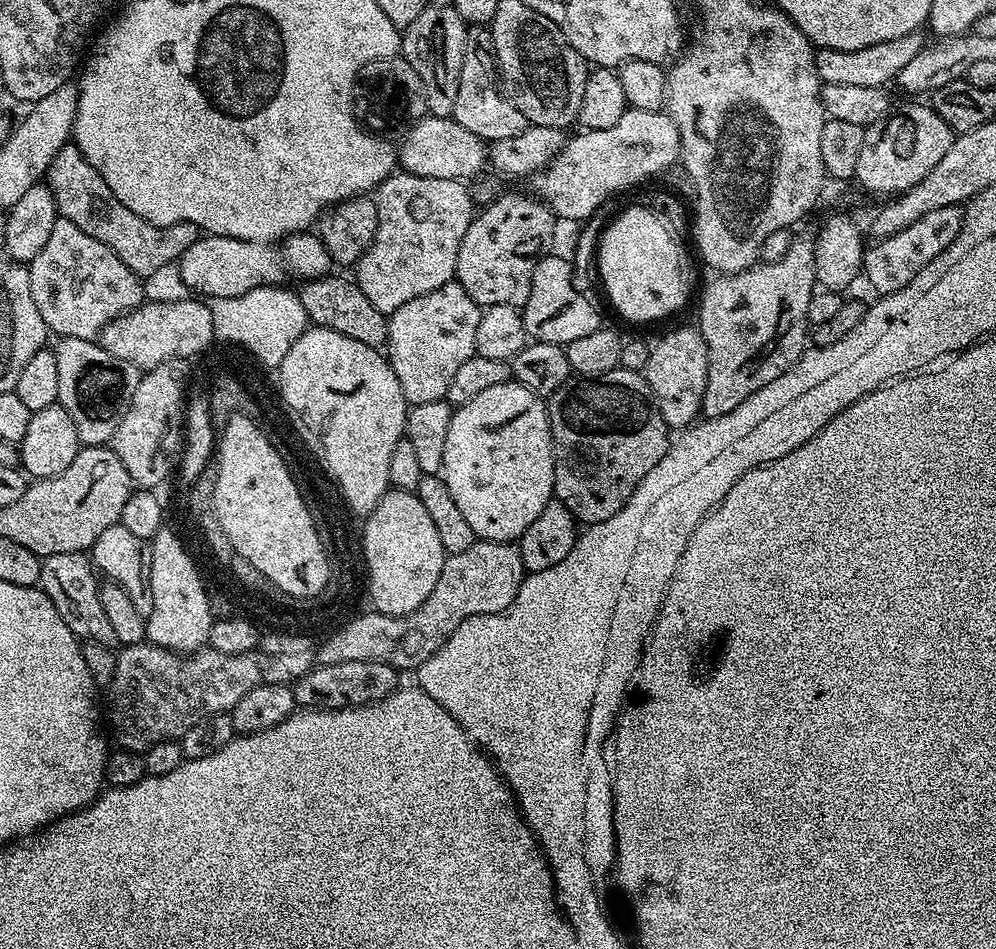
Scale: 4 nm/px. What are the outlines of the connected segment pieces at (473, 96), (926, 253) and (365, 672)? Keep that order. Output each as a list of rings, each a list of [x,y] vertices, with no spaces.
[[[472,26],[468,29],[466,46],[462,50],[458,99],[454,102],[451,117],[462,126],[466,126],[466,130],[470,130],[470,134],[474,134],[485,142],[498,138],[514,138],[514,134],[522,134],[530,127],[527,118],[504,95],[504,89],[496,70],[492,34],[487,27]]]
[[[958,206],[938,208],[918,218],[910,228],[902,229],[894,235],[873,243],[864,254],[863,277],[868,280],[875,295],[889,296],[900,290],[926,266],[936,258],[957,237],[961,228],[963,211]]]
[[[386,662],[316,664],[291,685],[291,690],[300,708],[356,710],[364,706],[360,704],[386,699],[396,688],[396,676],[398,676],[397,669],[391,668]]]

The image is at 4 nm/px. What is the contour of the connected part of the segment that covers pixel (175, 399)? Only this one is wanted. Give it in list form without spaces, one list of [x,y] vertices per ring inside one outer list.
[[[167,360],[147,369],[134,390],[134,398],[114,430],[110,447],[126,466],[132,480],[141,489],[152,490],[168,475],[173,475],[182,451],[182,429],[185,419],[185,401],[189,392],[188,360]]]

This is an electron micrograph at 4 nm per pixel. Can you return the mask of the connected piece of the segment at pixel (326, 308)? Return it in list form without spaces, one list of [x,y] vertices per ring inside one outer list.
[[[329,274],[317,280],[305,280],[299,285],[298,295],[302,306],[306,306],[309,321],[317,328],[338,330],[338,334],[346,334],[346,338],[354,338],[354,342],[362,342],[377,350],[388,343],[388,316],[378,311],[362,294],[355,279]]]

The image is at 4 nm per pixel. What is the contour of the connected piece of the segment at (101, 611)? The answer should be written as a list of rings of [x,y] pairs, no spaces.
[[[85,553],[50,554],[40,561],[38,587],[41,592],[46,594],[46,598],[50,598],[50,602],[54,602],[54,610],[58,610],[58,614],[62,614],[62,622],[66,622],[66,626],[70,626],[70,630],[76,635],[77,640],[115,649],[117,643],[114,638],[114,629],[106,615],[106,606],[102,606],[100,586],[98,573]]]

